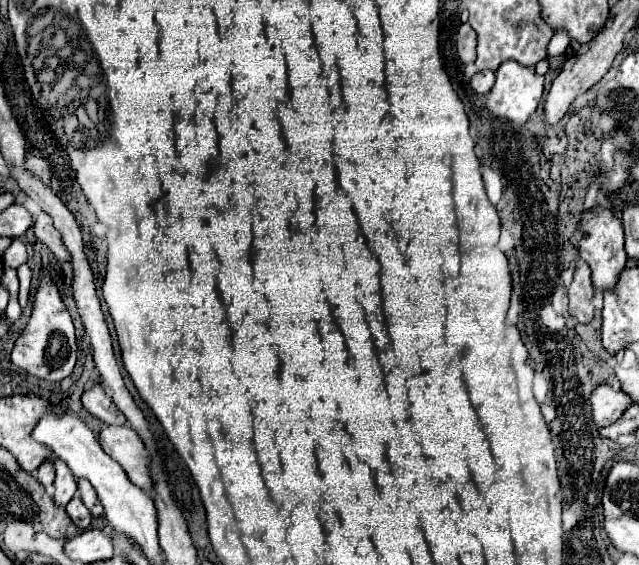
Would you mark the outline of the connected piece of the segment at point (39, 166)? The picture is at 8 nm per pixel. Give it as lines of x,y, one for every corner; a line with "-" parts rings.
27,157
25,159
25,169
33,171
33,175
43,181
43,185
49,185
51,169
49,169
49,165
47,165
45,159
41,159
41,157

